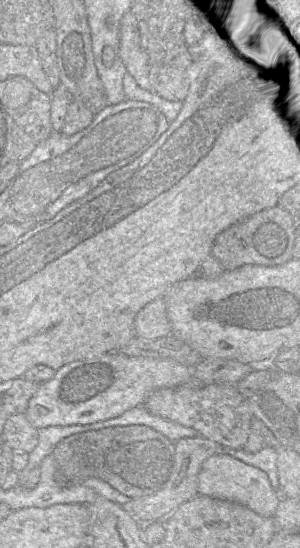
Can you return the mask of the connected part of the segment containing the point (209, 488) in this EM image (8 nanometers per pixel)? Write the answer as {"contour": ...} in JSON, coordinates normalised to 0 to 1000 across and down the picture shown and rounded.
{"contour":[[[740,827],[703,832],[673,847],[660,867],[660,903],[790,916],[873,943],[910,943],[930,918],[927,894],[903,887],[880,859]]]}

